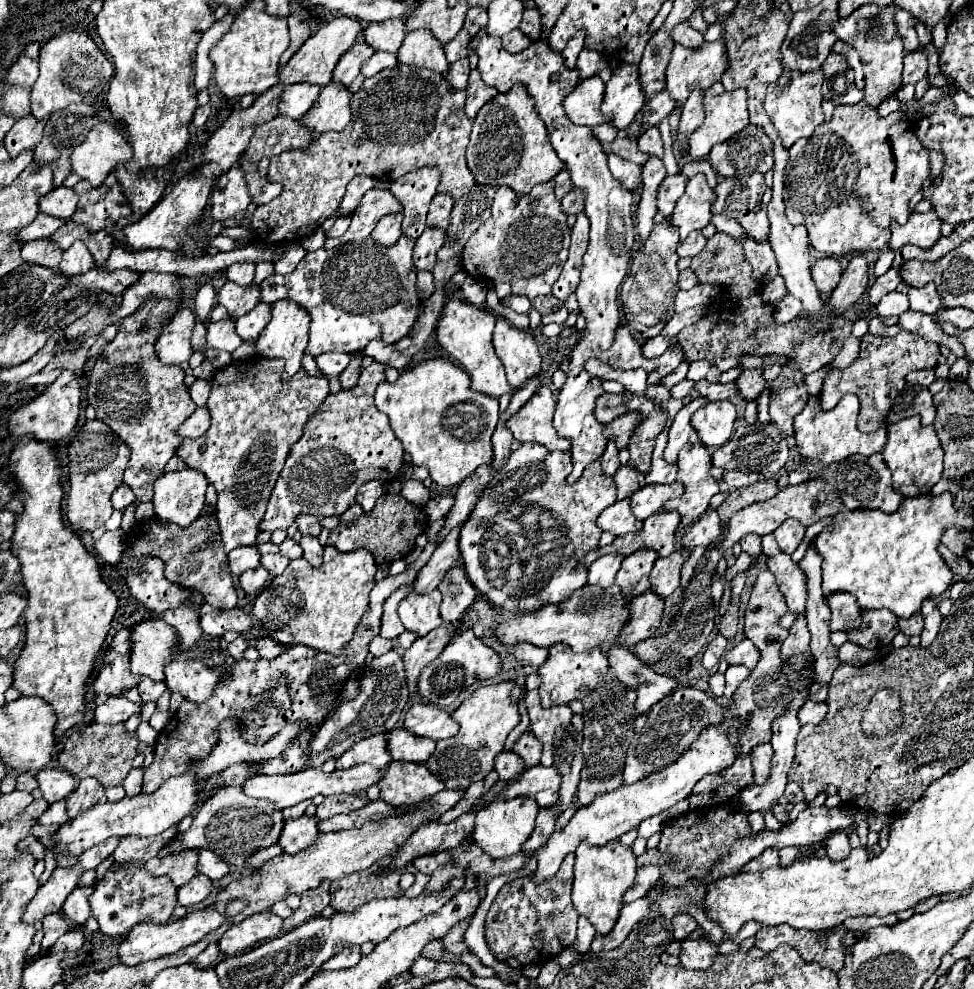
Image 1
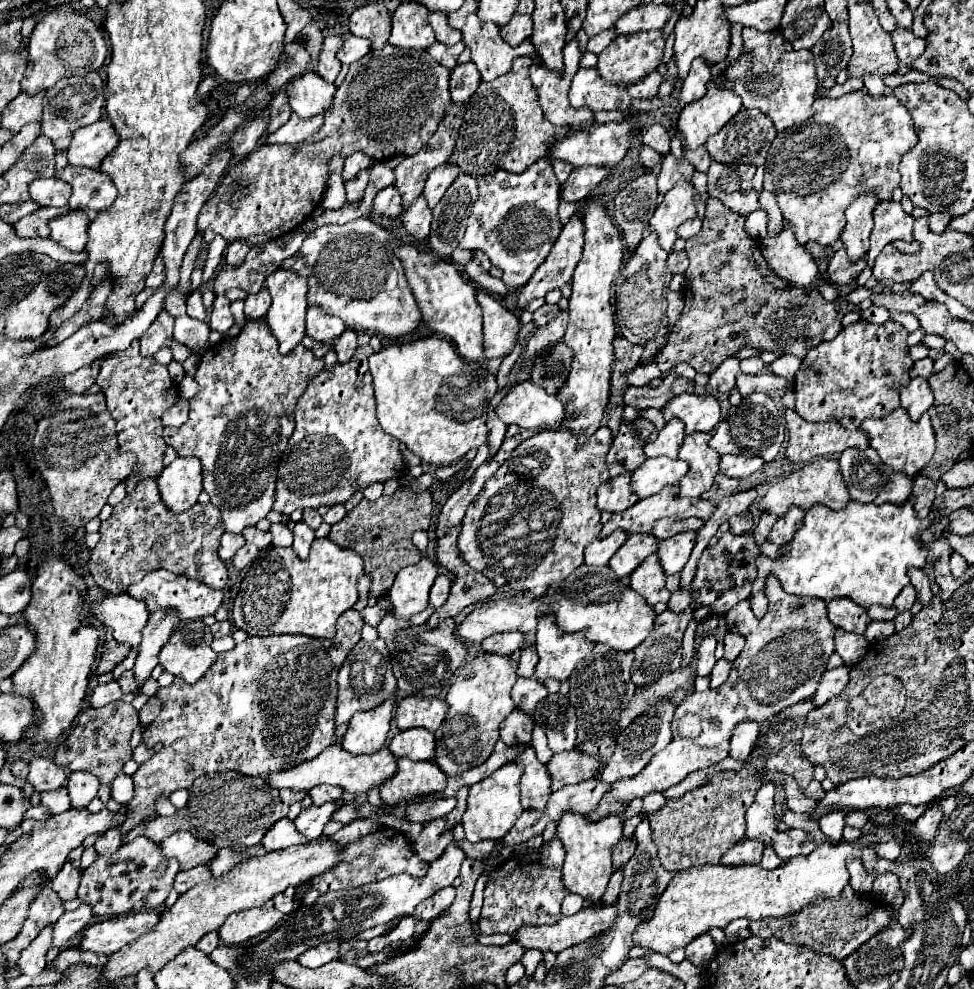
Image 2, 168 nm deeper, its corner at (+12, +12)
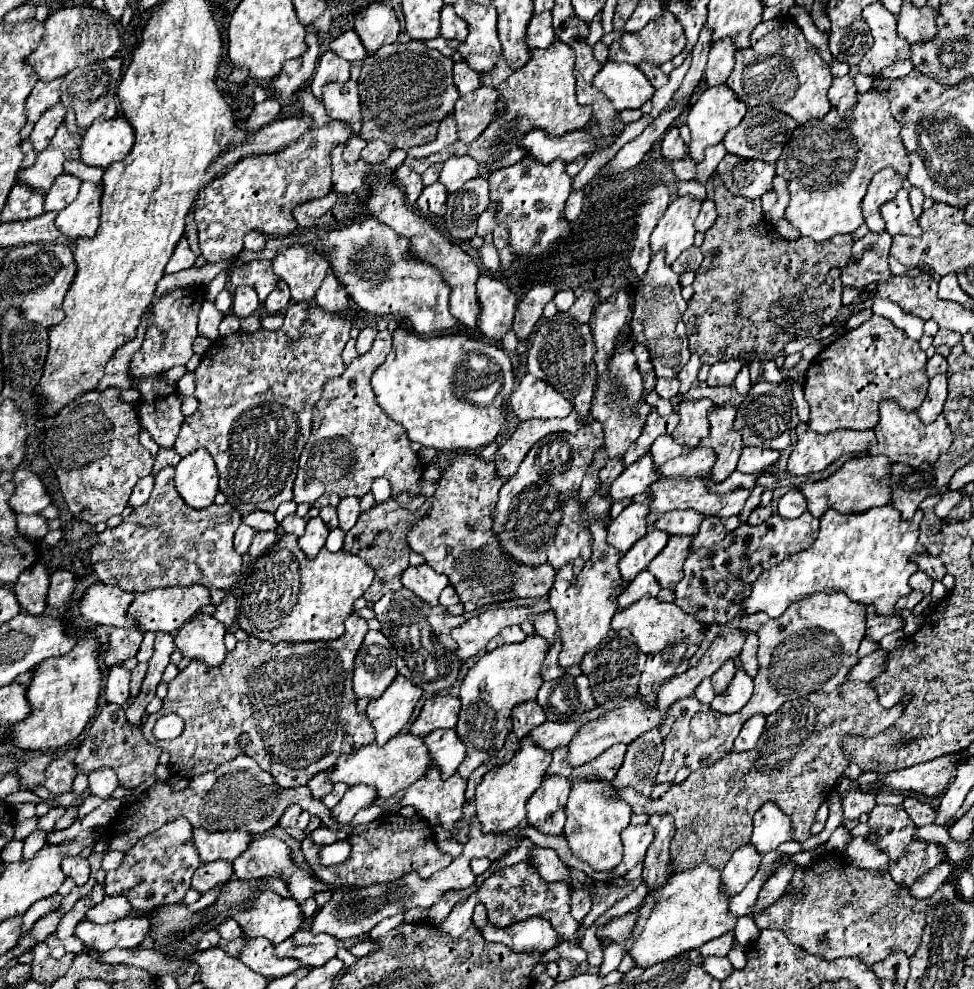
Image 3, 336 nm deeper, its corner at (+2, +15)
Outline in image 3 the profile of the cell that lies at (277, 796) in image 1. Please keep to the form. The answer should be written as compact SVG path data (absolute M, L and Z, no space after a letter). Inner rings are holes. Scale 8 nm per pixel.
M399 732L381 748L377 744L369 744L369 746L363 746L361 750L341 754L337 758L337 762L333 764L333 770L329 772L329 780L345 782L349 786L367 784L367 786L377 788L377 794L381 798L389 798L401 790L405 790L407 786L411 786L413 780L419 780L427 772L429 766L431 766L431 758L427 754L423 738L413 736L409 732Z

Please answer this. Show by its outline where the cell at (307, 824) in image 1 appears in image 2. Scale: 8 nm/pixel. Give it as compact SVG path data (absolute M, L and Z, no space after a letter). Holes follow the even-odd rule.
M339 799L339 801L331 801L331 803L325 803L321 807L315 807L311 805L309 809L301 811L301 815L295 819L295 827L299 833L303 833L307 839L319 839L323 835L323 829L325 825L333 819L333 813L337 809L341 809L345 801Z

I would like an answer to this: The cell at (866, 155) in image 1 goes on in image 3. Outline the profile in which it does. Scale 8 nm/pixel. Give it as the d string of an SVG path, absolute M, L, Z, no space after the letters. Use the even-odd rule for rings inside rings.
M873 88L857 94L857 104L849 108L849 116L843 118L831 108L823 118L795 128L775 170L789 182L791 200L785 216L801 236L821 242L837 234L851 234L863 224L861 200L873 174L881 168L893 168L901 178L907 178L909 158L901 140L901 126L901 120L889 112L887 92Z

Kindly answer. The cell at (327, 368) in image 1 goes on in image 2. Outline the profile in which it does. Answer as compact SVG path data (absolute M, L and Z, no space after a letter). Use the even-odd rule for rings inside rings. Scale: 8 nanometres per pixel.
M313 305L307 311L307 335L319 343L333 343L345 331L345 323Z

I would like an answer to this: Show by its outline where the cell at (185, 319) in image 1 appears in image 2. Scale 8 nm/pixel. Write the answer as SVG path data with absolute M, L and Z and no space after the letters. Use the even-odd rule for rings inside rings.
M161 309L155 323L151 323L151 327L139 339L143 357L155 355L161 347L171 347L171 343L173 343L173 321L175 319L165 309Z

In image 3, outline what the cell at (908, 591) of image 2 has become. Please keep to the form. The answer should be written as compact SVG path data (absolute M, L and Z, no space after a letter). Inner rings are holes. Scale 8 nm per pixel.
M917 570L917 572L909 578L909 584L911 584L913 590L919 590L919 592L923 592L923 594L927 596L927 594L931 592L931 584L933 584L933 580L931 580L925 572Z

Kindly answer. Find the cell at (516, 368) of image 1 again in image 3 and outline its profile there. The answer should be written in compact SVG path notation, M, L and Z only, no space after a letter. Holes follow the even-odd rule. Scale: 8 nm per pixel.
M485 274L477 280L477 298L483 308L479 316L479 330L483 336L499 342L513 326L517 298L503 282Z

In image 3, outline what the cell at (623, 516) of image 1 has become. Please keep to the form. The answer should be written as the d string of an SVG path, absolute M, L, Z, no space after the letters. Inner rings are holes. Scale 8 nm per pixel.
M645 454L639 458L633 466L627 466L625 472L613 480L609 488L609 496L613 500L623 500L623 498L633 498L639 492L647 492L653 482L657 482L657 472L653 466L651 454Z

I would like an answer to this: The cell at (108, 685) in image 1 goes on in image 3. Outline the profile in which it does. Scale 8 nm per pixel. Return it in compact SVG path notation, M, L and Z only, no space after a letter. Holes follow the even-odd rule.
M115 628L109 636L109 650L105 656L105 664L111 668L123 664L129 658L135 658L141 640L143 634L139 632L139 628Z

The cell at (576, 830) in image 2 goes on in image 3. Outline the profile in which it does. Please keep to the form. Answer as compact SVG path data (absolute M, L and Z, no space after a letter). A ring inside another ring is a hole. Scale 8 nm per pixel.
M577 780L575 784L571 784L565 814L567 822L563 832L567 836L573 856L589 864L595 872L611 872L623 860L623 844L619 834L629 826L631 818L629 804L613 796L609 782Z

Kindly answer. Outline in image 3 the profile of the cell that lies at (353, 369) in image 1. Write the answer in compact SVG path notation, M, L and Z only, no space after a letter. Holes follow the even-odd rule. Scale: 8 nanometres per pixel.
M367 326L367 328L363 328L359 332L359 336L357 336L357 352L359 354L369 352L369 348L371 348L371 344L375 340L375 334L377 334L377 328L375 326Z

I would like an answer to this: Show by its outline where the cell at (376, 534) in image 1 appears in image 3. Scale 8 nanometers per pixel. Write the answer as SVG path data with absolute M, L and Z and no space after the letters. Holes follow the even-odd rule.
M435 496L427 498L423 502L423 506L419 506L415 512L401 508L393 498L389 498L387 502L373 504L367 512L363 512L359 516L357 524L345 534L343 548L347 552L363 558L375 570L375 580L363 594L363 598L367 602L377 602L387 592L397 592L401 588L401 574L409 568L409 554L411 554L411 548L407 544L407 532L413 528L413 524L417 524L423 516L429 514L433 500L435 500Z

